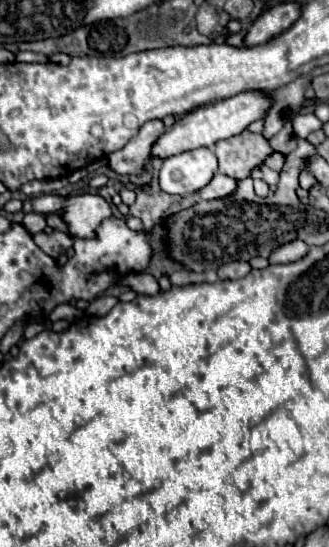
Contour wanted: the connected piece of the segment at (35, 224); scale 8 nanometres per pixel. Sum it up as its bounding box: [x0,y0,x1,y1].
[23,214,47,232]

